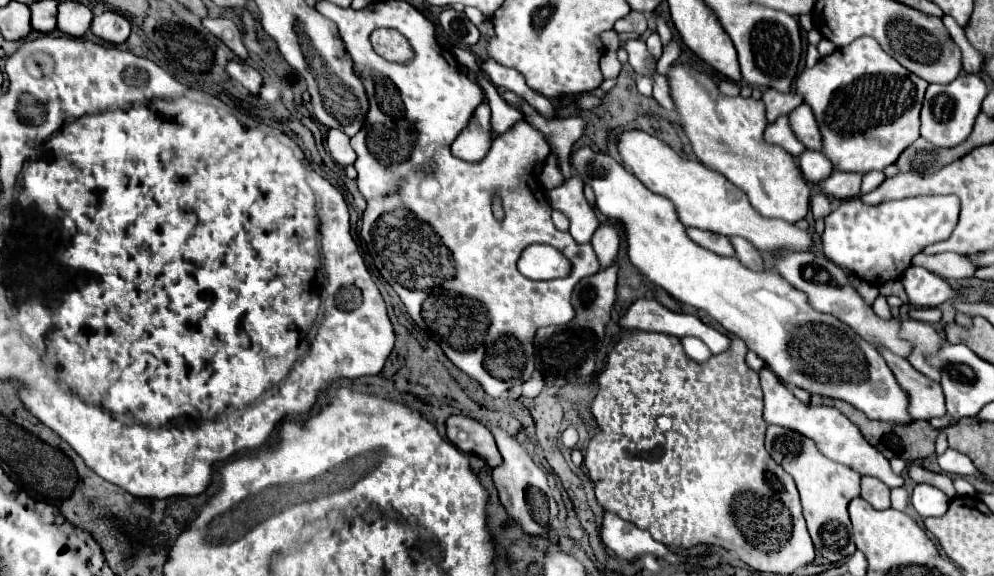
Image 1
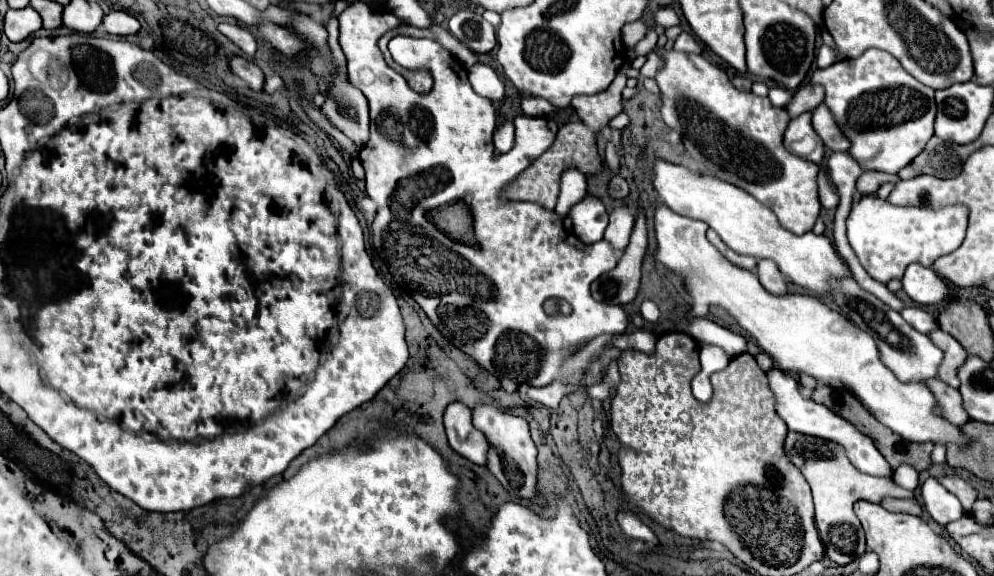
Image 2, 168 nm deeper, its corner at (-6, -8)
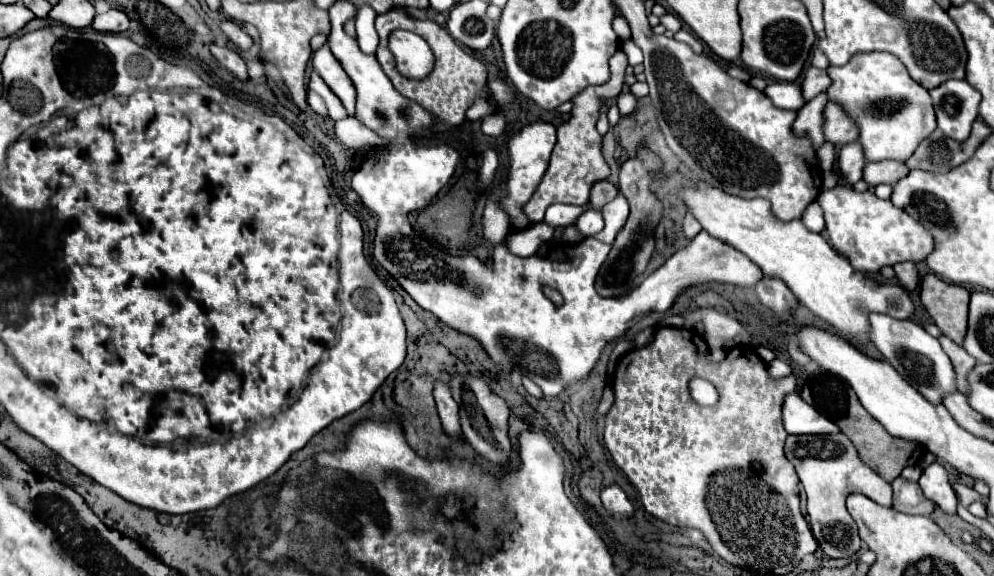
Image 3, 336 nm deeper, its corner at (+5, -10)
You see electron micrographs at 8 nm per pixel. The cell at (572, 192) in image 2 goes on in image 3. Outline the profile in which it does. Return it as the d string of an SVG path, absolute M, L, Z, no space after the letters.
M541 222L541 224L535 224L531 228L525 228L521 232L511 232L505 240L505 246L511 254L525 258L525 256L533 256L537 252L537 248L543 242L553 240L553 236L555 236L555 228Z

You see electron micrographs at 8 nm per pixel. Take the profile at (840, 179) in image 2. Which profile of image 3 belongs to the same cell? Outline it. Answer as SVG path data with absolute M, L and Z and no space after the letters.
M859 142L845 144L839 150L839 174L847 184L855 184L863 178L865 168L865 154L861 150Z

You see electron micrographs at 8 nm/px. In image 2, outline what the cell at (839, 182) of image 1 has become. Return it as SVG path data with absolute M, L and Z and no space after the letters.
M864 172L856 182L856 190L860 194L876 194L880 184L884 184L884 182L898 182L898 176L884 174L884 172Z

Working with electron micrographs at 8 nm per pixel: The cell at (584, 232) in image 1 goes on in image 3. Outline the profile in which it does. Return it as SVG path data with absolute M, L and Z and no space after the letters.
M587 210L585 214L579 216L579 220L575 222L575 226L587 238L587 236L593 236L593 234L601 232L605 224L603 224L603 216L601 216L599 210Z

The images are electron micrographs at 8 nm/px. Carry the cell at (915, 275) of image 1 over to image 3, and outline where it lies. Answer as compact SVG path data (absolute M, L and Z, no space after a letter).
M899 262L899 264L893 266L893 270L895 270L895 274L897 274L897 278L899 278L899 282L901 282L901 286L905 290L913 292L917 288L917 284L919 284L919 272L917 272L917 268L915 268L913 262Z

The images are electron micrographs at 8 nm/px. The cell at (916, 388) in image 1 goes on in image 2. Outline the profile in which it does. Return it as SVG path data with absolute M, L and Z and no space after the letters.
M926 380L924 382L928 386L928 390L936 396L936 414L944 416L950 424L962 426L966 424L970 418L968 414L962 410L962 398L960 392L956 388L950 388L948 384L944 384L942 380Z

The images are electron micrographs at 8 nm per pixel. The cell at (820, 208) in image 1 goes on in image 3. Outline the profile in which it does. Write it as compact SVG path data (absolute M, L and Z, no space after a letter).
M825 142L819 150L817 150L817 158L819 158L819 166L823 172L831 170L835 166L837 160L837 148L831 142Z

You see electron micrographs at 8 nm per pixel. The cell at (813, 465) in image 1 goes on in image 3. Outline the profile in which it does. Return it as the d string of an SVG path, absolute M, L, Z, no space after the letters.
M843 432L829 436L787 436L785 454L795 464L799 480L805 486L809 524L821 550L829 558L849 558L861 548L861 538L857 534L855 520L847 514L847 496L861 492L879 504L891 504L891 484L875 474L871 466L861 462L853 442Z

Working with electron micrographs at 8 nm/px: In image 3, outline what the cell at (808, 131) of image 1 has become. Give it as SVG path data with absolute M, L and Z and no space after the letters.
M829 102L825 108L825 140L845 146L849 142L857 140L857 124L841 106L835 106L835 102Z

